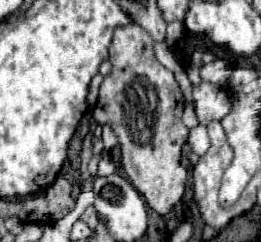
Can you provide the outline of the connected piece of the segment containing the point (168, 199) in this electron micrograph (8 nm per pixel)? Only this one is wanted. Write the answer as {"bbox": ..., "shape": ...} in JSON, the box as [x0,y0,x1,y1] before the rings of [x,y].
{"bbox":[93,23,189,217],"shape":[[[137,23],[115,31],[109,61],[113,69],[101,83],[93,117],[115,131],[121,145],[121,163],[129,181],[145,203],[159,217],[165,217],[181,201],[187,181],[187,169],[181,163],[181,151],[189,135],[189,129],[181,121],[185,95],[175,75],[155,59],[151,35]]]}

